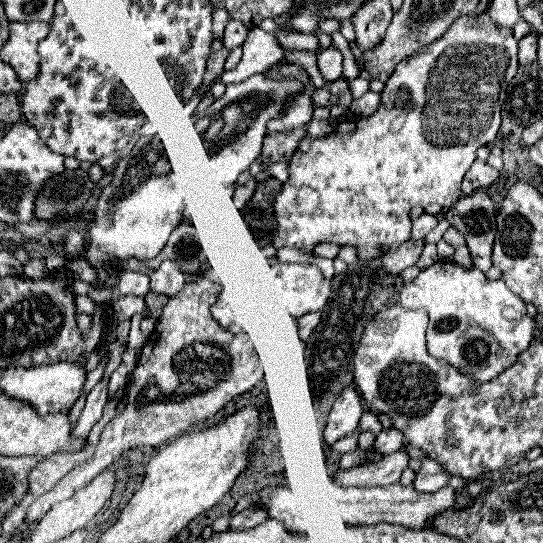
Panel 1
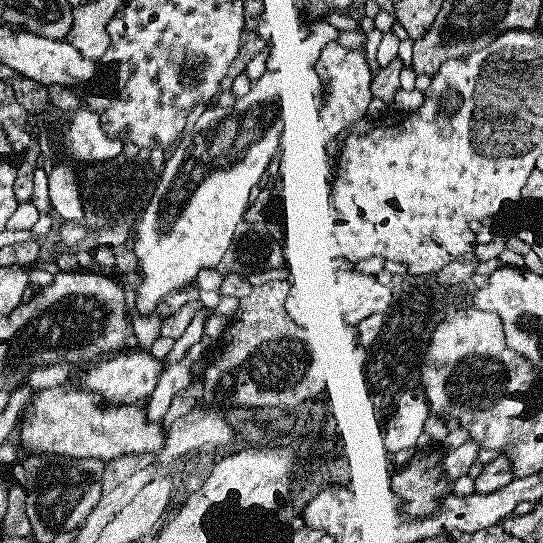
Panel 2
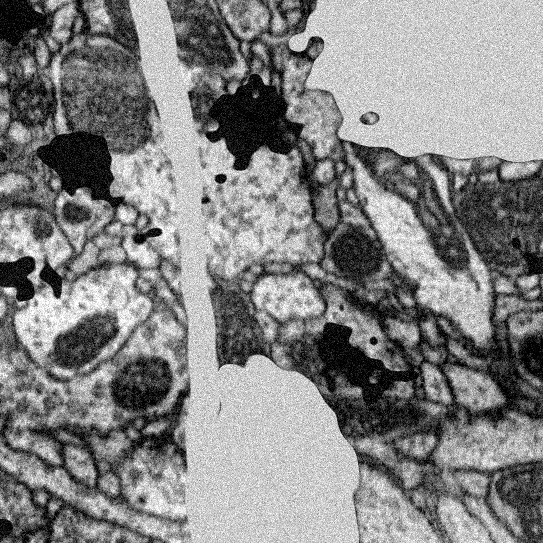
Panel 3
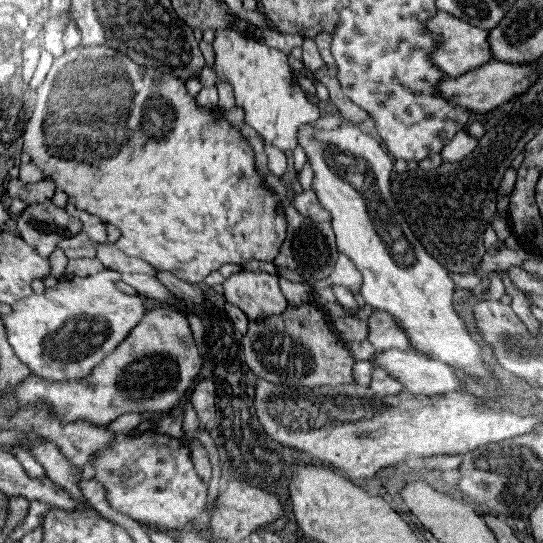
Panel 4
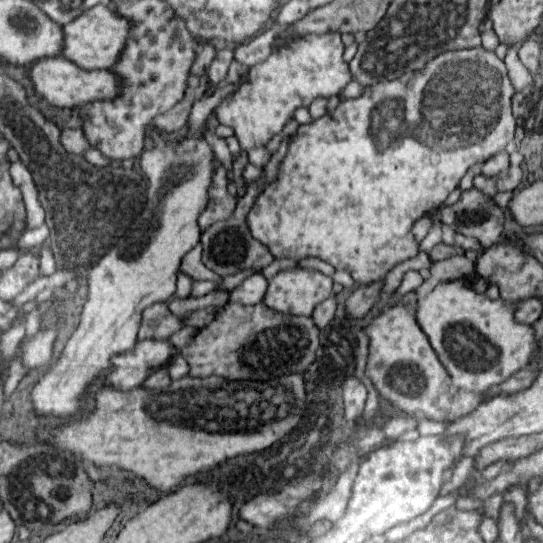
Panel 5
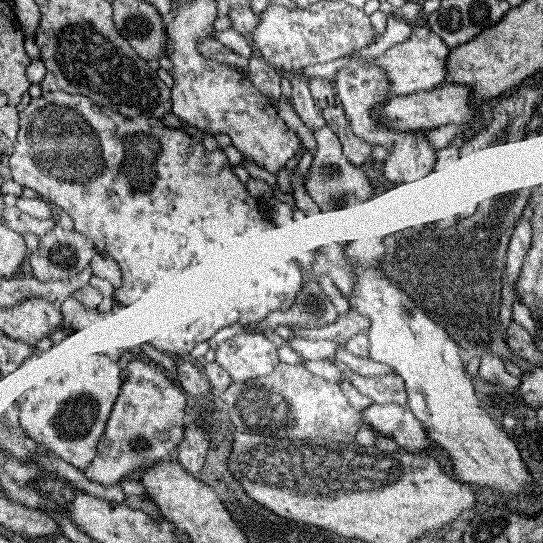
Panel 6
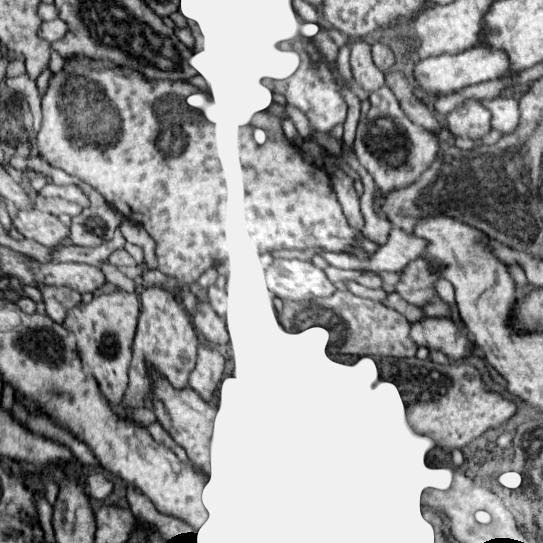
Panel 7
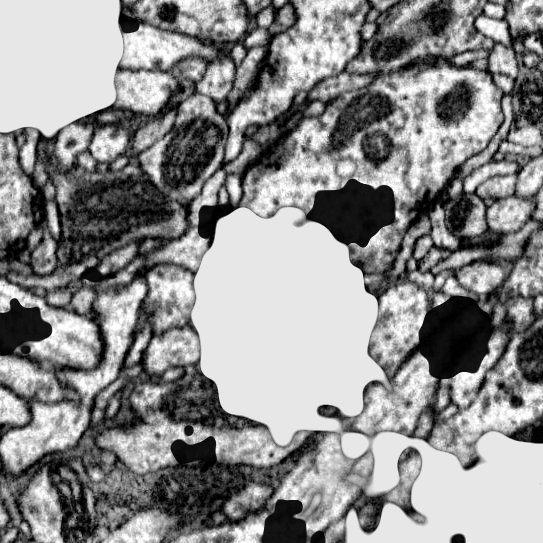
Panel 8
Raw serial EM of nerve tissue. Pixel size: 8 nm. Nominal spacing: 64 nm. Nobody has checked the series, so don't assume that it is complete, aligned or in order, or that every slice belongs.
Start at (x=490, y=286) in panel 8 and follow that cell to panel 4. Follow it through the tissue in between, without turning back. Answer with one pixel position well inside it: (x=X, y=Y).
(x=10, y=263)

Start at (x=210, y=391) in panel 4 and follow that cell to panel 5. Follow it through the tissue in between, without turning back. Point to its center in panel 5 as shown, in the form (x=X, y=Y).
(x=354, y=394)

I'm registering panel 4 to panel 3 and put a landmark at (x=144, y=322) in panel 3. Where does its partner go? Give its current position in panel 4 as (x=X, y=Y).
(x=144, y=319)

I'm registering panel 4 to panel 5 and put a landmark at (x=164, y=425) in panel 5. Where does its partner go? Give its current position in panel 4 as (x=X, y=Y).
(x=366, y=423)

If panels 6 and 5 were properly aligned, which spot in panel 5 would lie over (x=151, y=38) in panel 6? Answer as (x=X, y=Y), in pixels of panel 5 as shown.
(x=368, y=3)

